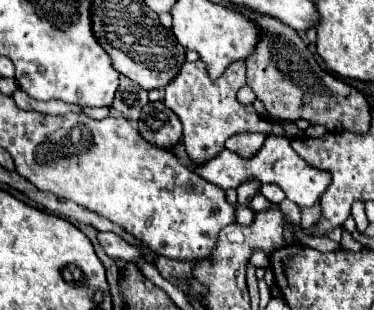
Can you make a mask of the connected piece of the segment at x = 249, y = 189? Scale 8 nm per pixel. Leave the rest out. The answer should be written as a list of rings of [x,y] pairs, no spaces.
[[[246,181],[236,191],[238,191],[238,203],[248,205],[248,201],[260,191],[260,181]]]

